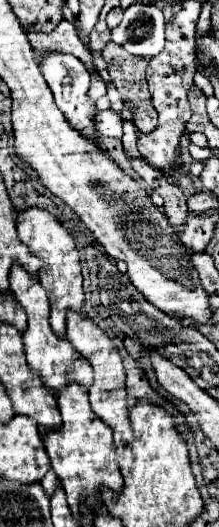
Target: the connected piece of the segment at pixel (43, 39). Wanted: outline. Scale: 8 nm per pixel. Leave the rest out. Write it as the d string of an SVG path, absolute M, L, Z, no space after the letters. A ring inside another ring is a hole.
M64 19L52 33L28 33L28 39L36 55L42 56L53 51L71 53L78 57L94 75L100 75L94 67L92 51L80 41L73 24Z

